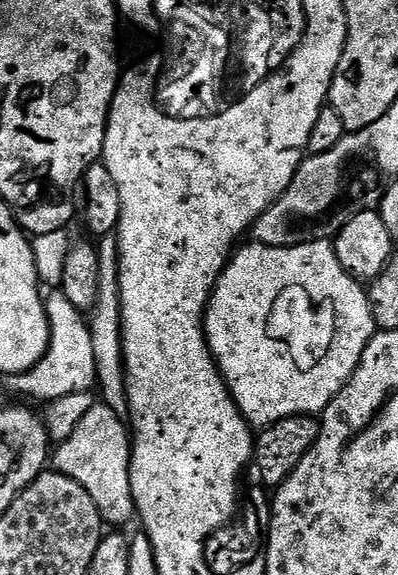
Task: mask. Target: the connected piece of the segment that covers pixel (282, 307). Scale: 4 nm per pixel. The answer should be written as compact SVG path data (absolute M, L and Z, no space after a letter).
M313 240L310 244L292 248L274 248L254 242L248 244L248 248L240 247L232 255L227 262L227 269L220 274L219 281L215 283L211 300L207 304L203 331L207 333L207 345L211 348L211 353L215 355L215 363L219 366L219 372L231 392L231 397L235 399L235 405L241 410L241 414L247 419L252 429L262 430L290 416L322 414L329 406L329 402L333 402L335 395L347 385L349 378L357 370L357 366L361 362L361 354L365 354L365 346L375 335L377 329L364 285L360 281L354 280L343 269L335 253L334 243L327 240Z

